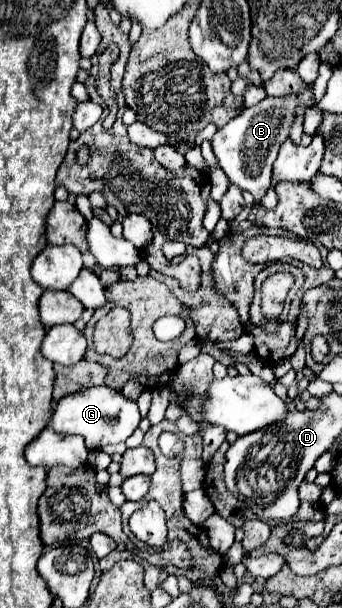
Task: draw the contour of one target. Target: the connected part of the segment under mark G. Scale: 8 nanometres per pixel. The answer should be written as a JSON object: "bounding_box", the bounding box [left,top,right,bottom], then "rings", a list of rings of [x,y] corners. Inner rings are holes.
{"bounding_box":[50,385,142,449],"rings":[[[100,385],[100,387],[90,387],[90,389],[84,389],[84,391],[78,391],[74,395],[66,395],[64,399],[60,399],[58,407],[54,407],[50,425],[58,433],[82,435],[86,439],[86,447],[96,449],[108,443],[124,443],[138,429],[140,419],[142,415],[138,411],[136,401],[130,401],[118,389]]]}

